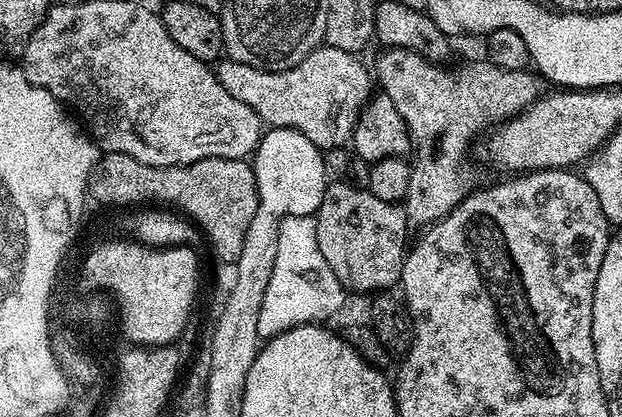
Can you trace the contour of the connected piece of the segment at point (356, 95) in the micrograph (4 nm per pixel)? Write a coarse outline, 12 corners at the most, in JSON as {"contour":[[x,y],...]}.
{"contour":[[324,43],[271,73],[214,72],[273,129],[321,151],[351,142],[374,81]]}

